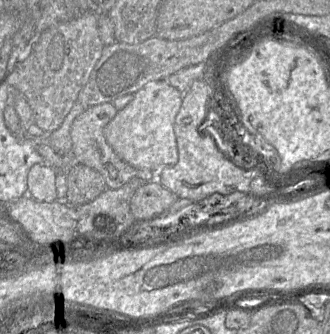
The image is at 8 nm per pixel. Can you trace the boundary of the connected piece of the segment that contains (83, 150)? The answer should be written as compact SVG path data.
M102 103L86 108L75 118L71 126L71 139L73 145L73 161L84 164L99 172L109 189L119 189L140 172L123 161L107 143L104 136L104 127L115 117L117 109L113 103Z

